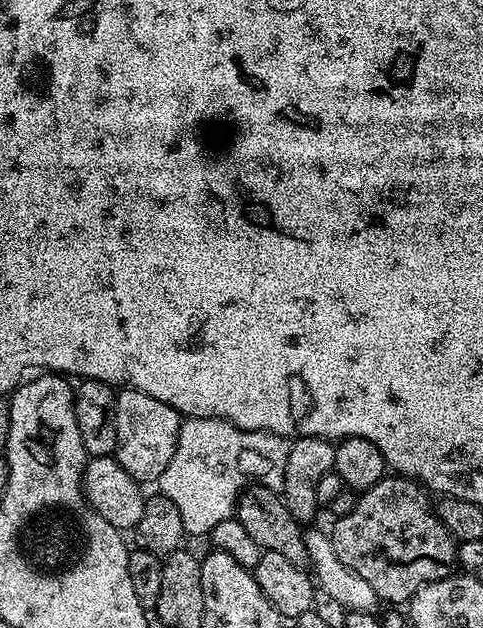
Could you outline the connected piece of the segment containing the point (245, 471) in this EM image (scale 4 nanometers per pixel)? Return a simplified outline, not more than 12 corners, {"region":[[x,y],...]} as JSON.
{"region":[[184,418],[158,479],[185,535],[211,535],[259,484],[283,491],[289,439]]}

